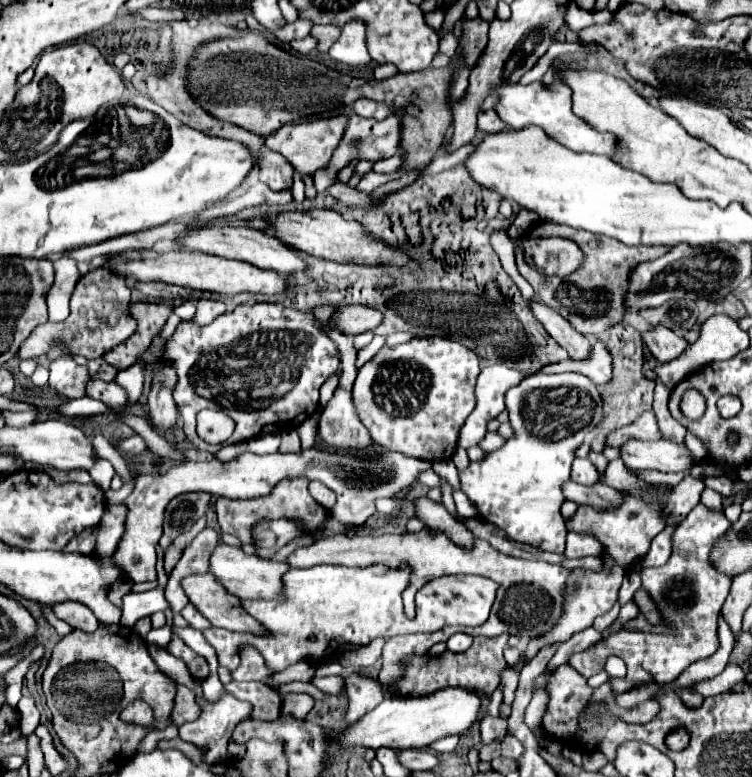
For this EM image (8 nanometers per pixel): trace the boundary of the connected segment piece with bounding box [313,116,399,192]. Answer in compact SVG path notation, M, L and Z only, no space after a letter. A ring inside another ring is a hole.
M351 116L349 124L347 124L347 130L341 138L341 144L335 148L333 160L329 160L329 168L321 168L321 172L317 172L317 176L313 176L315 188L319 192L323 192L327 186L336 183L337 174L344 167L349 166L353 160L377 162L377 160L391 158L393 154L397 154L397 148L399 148L399 118L397 116L387 116L385 120Z

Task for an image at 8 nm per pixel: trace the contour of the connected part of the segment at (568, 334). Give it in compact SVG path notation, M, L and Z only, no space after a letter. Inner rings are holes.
M533 302L531 304L535 318L543 324L543 328L569 352L569 356L573 360L587 360L589 352L591 352L591 342L577 332L563 316L557 316L557 312L553 312L551 308L547 308L541 302Z

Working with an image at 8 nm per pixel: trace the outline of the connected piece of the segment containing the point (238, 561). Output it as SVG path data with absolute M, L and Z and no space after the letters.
M217 544L213 552L209 554L209 572L217 576L217 580L223 584L227 592L233 592L233 596L247 600L247 598L275 598L281 592L281 574L287 572L289 566L283 562L263 560L259 556L249 556L241 548L233 548L227 544Z

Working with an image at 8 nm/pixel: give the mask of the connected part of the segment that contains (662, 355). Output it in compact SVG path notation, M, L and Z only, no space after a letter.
M665 326L645 330L643 340L645 340L645 346L649 348L649 352L659 362L671 362L671 360L679 358L681 352L685 352L689 348L689 342L683 336L675 334L673 330L669 330Z

